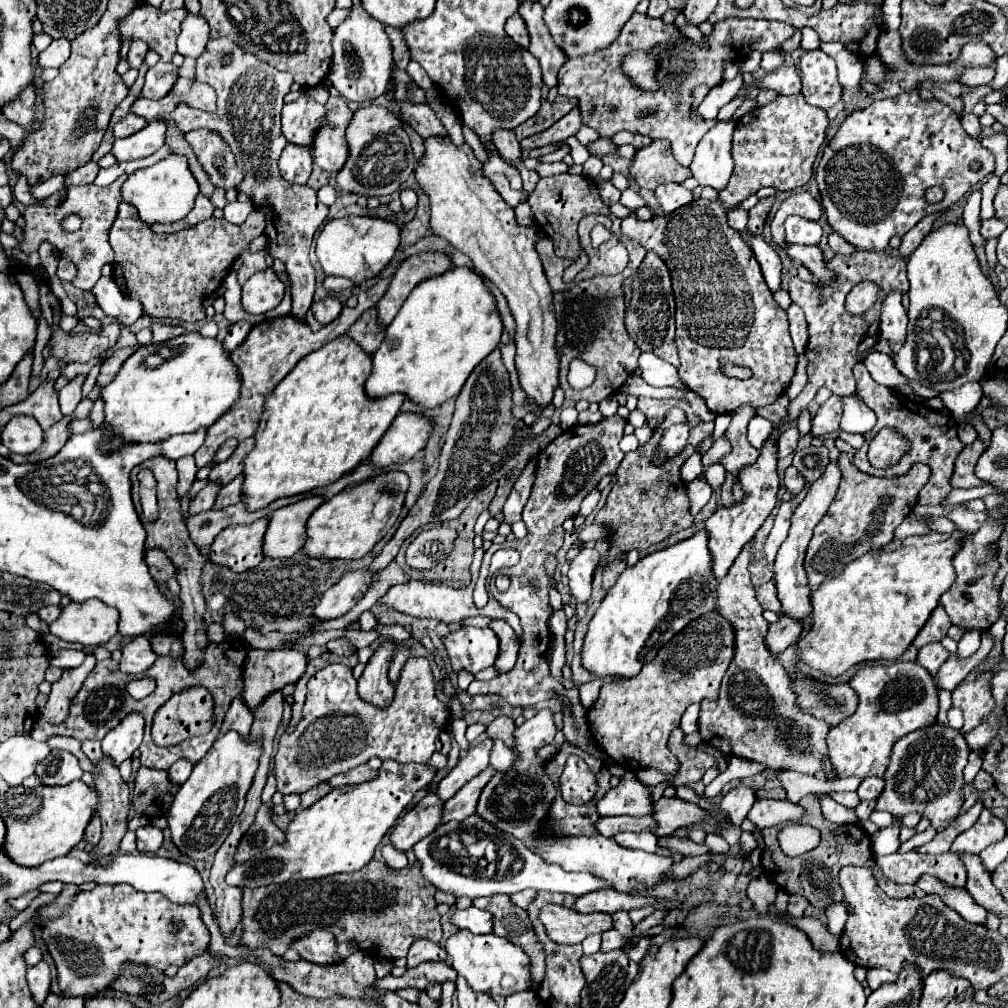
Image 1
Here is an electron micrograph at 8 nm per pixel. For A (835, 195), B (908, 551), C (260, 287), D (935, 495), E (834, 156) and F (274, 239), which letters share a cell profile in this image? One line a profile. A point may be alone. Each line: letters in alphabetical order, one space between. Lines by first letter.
A E
B
C
D
F

